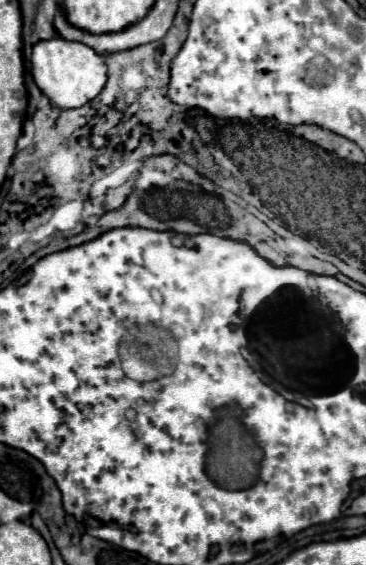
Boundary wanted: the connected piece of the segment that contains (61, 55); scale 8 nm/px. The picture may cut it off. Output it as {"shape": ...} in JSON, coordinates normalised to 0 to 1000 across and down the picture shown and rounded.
{"shape":[[[145,65],[134,73],[107,73],[85,97],[85,133],[101,154],[134,172],[134,179],[167,193],[205,193],[238,186],[260,175],[292,147],[292,115],[276,97],[216,73],[183,73],[172,65]]]}

